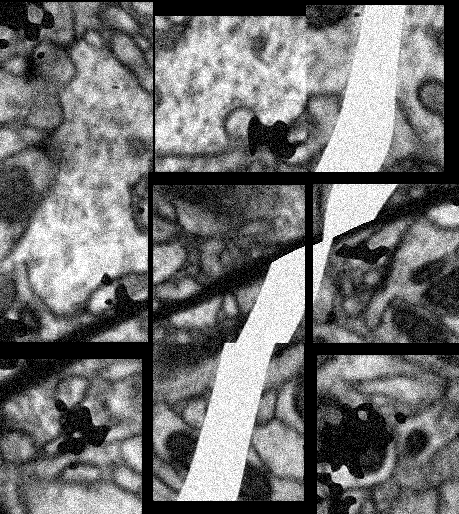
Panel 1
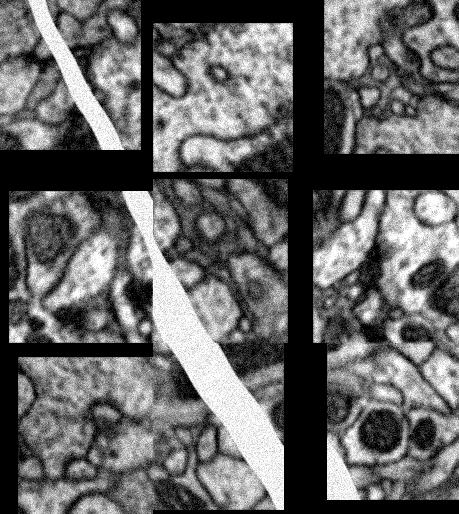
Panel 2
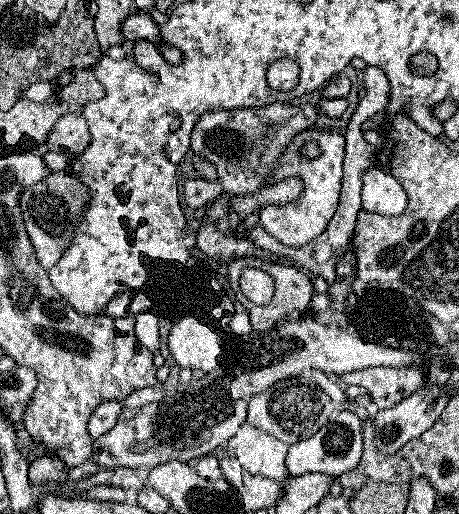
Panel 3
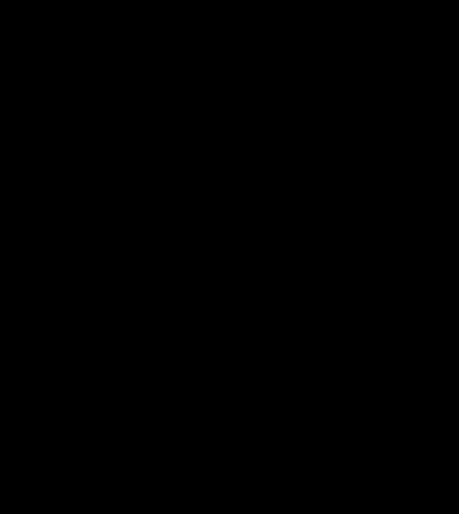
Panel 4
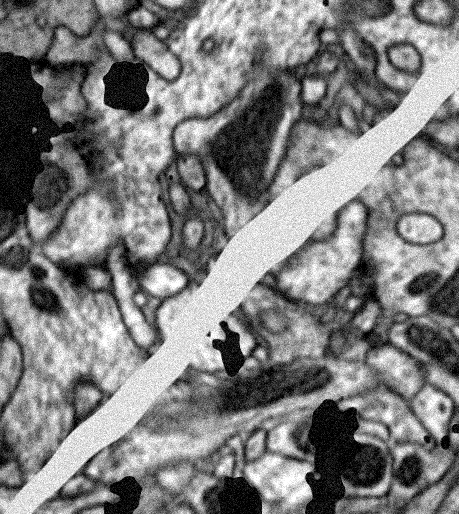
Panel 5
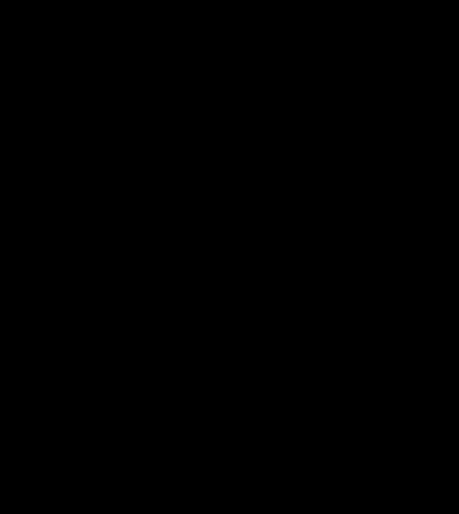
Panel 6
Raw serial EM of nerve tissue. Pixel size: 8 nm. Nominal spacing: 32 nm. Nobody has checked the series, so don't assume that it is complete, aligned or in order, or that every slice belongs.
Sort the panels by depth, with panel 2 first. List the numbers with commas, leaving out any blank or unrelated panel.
2, 5, 1, 3

